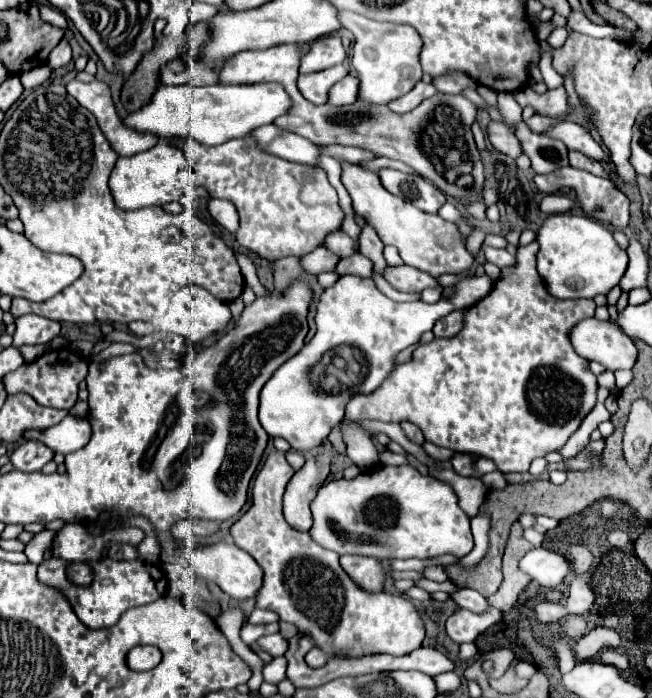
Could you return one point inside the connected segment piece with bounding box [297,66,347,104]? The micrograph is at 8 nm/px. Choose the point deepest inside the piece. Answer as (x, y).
(315, 87)

